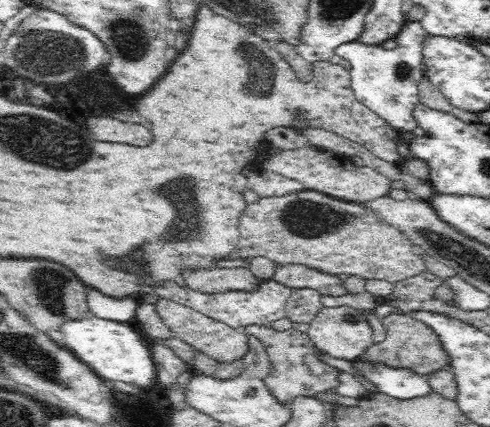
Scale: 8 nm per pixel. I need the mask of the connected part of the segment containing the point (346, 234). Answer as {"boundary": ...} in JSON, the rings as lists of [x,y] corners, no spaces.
{"boundary":[[[311,190],[283,197],[262,197],[255,203],[246,203],[239,215],[237,229],[237,249],[232,253],[235,258],[265,257],[275,265],[305,265],[337,277],[345,274],[364,281],[389,281],[394,285],[426,271],[421,251],[414,248],[409,240],[398,236],[395,228],[379,222],[373,212],[363,210],[359,204],[337,200]]]}

